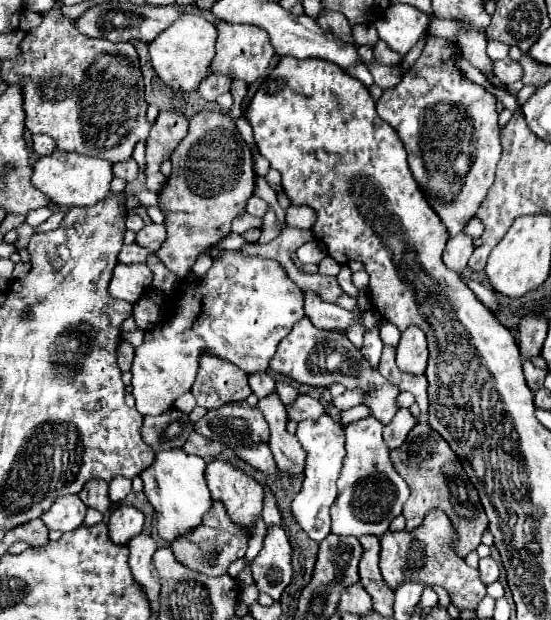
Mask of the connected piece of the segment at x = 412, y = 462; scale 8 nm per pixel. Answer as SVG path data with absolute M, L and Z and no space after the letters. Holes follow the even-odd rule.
M418 423L406 437L406 441L392 451L390 455L394 469L404 477L404 481L410 487L410 497L404 503L402 515L406 517L406 529L416 529L424 515L434 509L442 507L450 519L454 519L454 525L460 533L458 541L458 555L466 557L466 563L470 567L478 567L478 553L476 549L480 545L482 533L488 529L488 517L484 513L484 507L480 503L478 491L472 489L472 485L466 483L466 473L462 469L462 463L458 455L448 447L448 443L434 431L428 423ZM454 501L454 503L452 503Z

